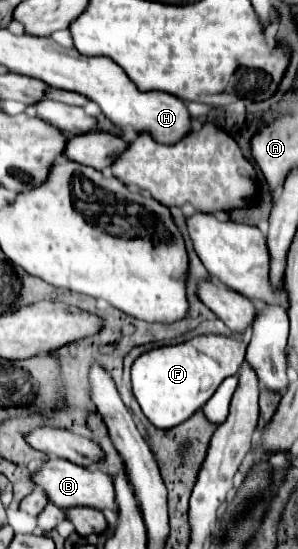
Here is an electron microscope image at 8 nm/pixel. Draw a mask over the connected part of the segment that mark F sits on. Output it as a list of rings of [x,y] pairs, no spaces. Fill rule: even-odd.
[[[203,335],[175,347],[159,347],[143,353],[133,363],[133,395],[155,427],[171,429],[197,413],[213,397],[221,381],[239,373],[243,361],[245,343],[233,337]]]

